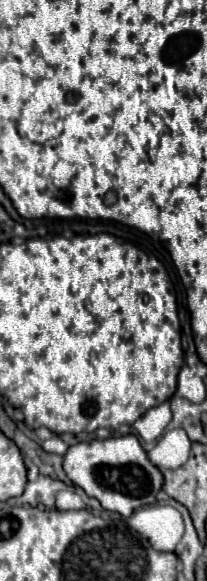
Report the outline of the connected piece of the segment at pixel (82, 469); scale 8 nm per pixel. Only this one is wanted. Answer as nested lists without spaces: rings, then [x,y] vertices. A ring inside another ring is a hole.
[[[134,434],[78,442],[70,446],[68,452],[64,454],[64,472],[90,498],[96,498],[106,510],[118,512],[122,516],[130,516],[140,506],[154,504],[156,494],[162,488],[160,470],[148,460],[146,452],[142,450]]]

